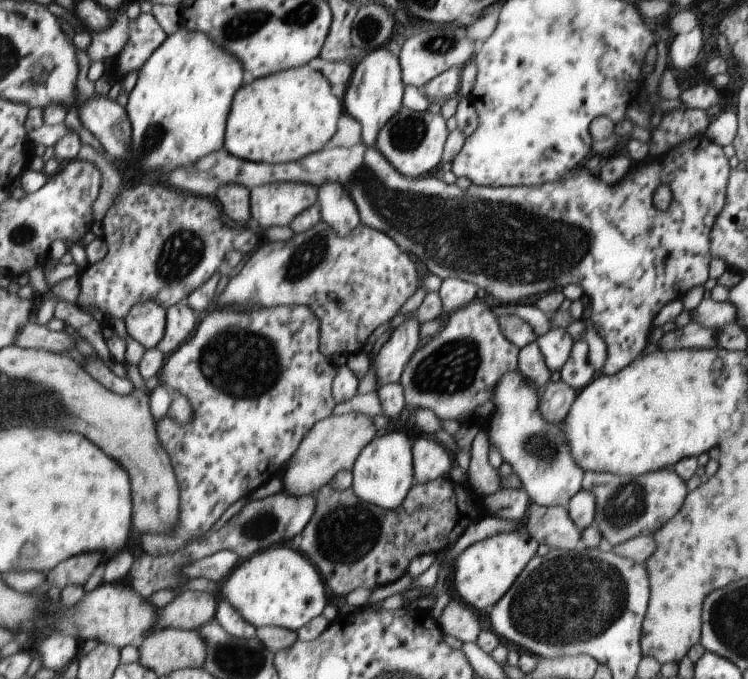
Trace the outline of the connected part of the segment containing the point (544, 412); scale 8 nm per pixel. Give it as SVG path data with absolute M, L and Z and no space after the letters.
M549 381L546 386L539 399L539 414L544 422L559 425L575 399L575 389L562 381Z

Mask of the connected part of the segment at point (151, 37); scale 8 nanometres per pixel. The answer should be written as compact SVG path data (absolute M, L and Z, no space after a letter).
M150 12L129 22L129 34L128 42L115 57L116 65L110 72L115 80L124 78L134 70L139 72L168 38Z

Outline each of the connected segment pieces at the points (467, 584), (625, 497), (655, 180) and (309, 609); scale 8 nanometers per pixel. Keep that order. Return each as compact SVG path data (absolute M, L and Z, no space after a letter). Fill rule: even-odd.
M523 526L517 531L495 534L471 544L451 564L457 596L476 613L492 609L508 593L525 566L535 557L535 548L536 540Z
M669 467L635 477L628 475L613 476L608 473L591 473L590 471L583 472L582 477L580 488L583 488L583 491L588 491L590 494L594 494L596 499L592 524L597 526L601 537L605 538L612 546L638 535L653 534L683 508L688 495L686 482L676 474L673 468Z
M701 134L680 143L677 147L672 147L669 154L661 156L661 158L659 158L659 164L655 164L653 168L651 168L651 166L645 166L645 164L639 166L635 172L627 174L627 176L625 176L619 184L615 184L615 186L607 186L607 184L603 184L601 180L591 178L591 176L587 174L587 170L573 170L571 178L561 178L561 182L543 184L541 188L537 188L537 186L483 187L471 184L467 189L461 190L455 183L445 184L442 180L429 178L429 176L427 176L427 178L406 178L404 175L401 175L399 171L393 168L379 151L372 146L364 146L364 143L361 140L360 142L353 144L351 147L325 146L320 152L311 154L309 157L303 158L302 160L279 165L243 161L232 156L227 152L227 150L225 150L225 148L223 148L221 151L203 158L196 164L176 169L169 175L157 174L160 176L162 184L169 187L175 187L181 191L191 192L195 195L201 195L203 197L216 197L217 192L222 188L222 186L229 185L230 183L237 183L238 185L245 186L250 192L259 186L264 186L270 183L291 182L312 185L317 188L320 188L324 183L339 184L349 193L351 201L355 204L360 224L366 225L372 230L382 231L383 234L388 236L388 238L395 240L397 247L402 248L404 251L408 251L410 254L415 254L417 259L425 264L430 275L437 276L441 280L444 278L459 278L460 280L469 282L477 289L481 289L483 292L490 294L501 305L515 305L519 300L523 300L523 298L527 298L527 296L541 294L541 292L553 291L553 288L563 288L565 287L565 284L578 285L590 302L591 316L589 316L589 320L591 321L591 326L595 329L597 337L602 339L602 342L605 343L605 363L598 374L612 376L621 371L621 368L625 368L626 365L631 364L635 358L639 358L639 354L641 354L643 348L647 346L647 336L649 336L649 328L651 328L651 320L653 320L653 316L655 316L655 314L657 314L665 304L669 304L671 300L681 300L681 292L687 292L691 286L699 286L699 284L703 284L703 282L709 278L707 272L709 272L709 260L711 260L709 247L709 242L711 240L707 240L707 234L709 234L709 228L712 228L715 224L717 214L723 207L724 196L726 194L726 183L730 170L728 160L723 155L722 148L711 143L705 136L703 136L703 134ZM659 184L667 184L667 186L671 188L671 196L673 198L671 204L666 206L663 210L658 207L655 208L655 206L651 204L651 194L653 194L653 190L655 190Z
M296 544L276 545L243 560L221 584L218 598L229 602L246 622L257 629L281 626L297 631L321 616L321 610L327 604L321 576L309 558L297 552Z

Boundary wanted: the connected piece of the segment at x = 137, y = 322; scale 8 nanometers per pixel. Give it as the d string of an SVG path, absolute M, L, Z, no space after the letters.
M156 301L135 306L124 319L128 338L141 342L147 349L160 345L168 326L168 310Z

